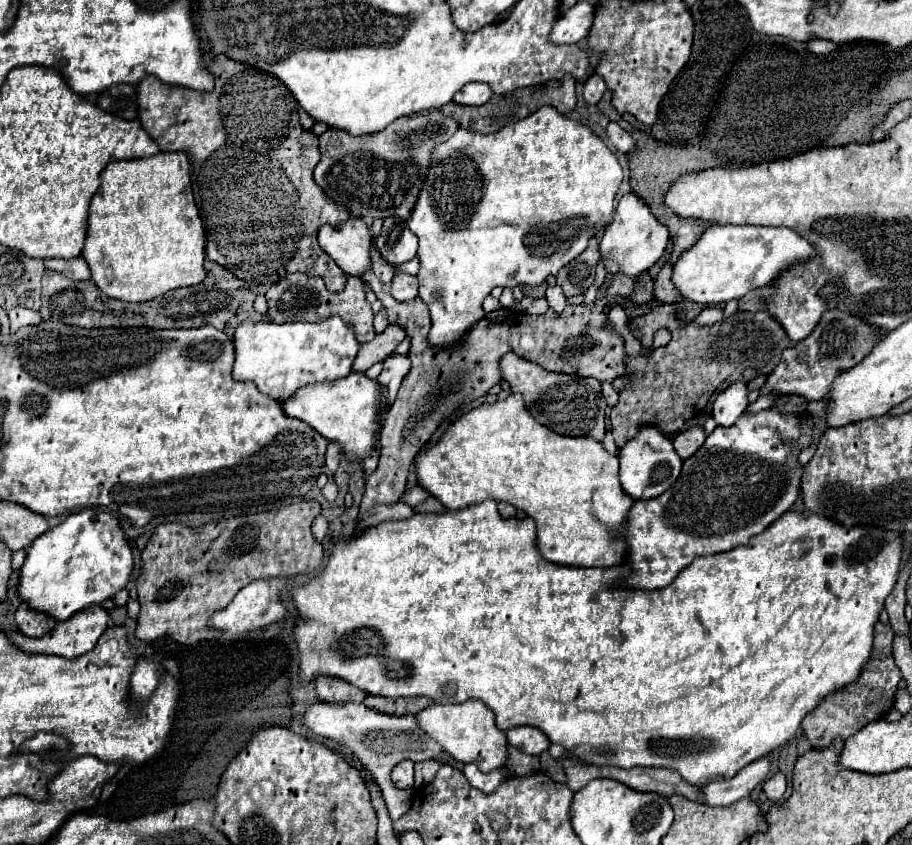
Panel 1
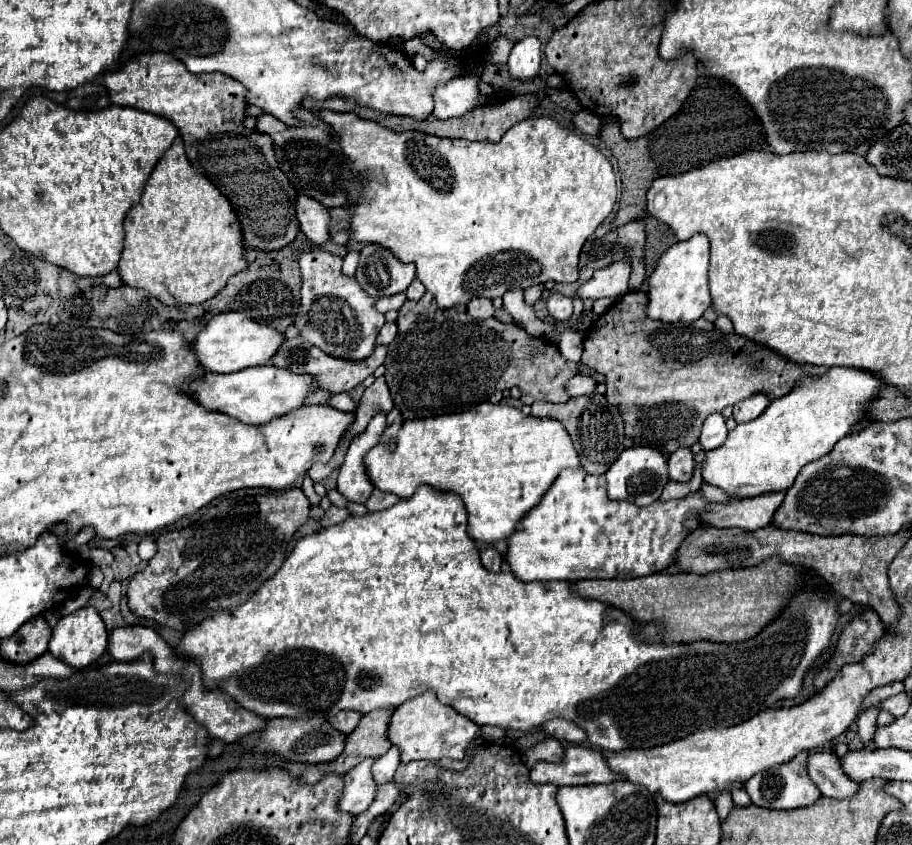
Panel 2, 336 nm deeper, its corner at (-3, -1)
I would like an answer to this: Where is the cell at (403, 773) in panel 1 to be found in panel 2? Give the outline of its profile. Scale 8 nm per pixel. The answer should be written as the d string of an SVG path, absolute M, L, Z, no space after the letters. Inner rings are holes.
M367 758L343 776L345 792L343 798L339 800L341 810L351 814L363 814L371 806L377 794L377 782L371 774L373 762L373 758Z

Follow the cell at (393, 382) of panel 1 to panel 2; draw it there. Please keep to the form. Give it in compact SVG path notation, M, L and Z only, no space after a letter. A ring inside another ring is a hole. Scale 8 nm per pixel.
M377 412L371 422L367 424L365 432L361 432L357 438L351 440L349 450L345 454L345 462L339 468L339 480L337 480L337 490L349 500L357 504L365 504L371 492L375 490L373 482L369 482L369 474L365 474L365 454L369 448L373 448L383 430L385 430L385 412Z

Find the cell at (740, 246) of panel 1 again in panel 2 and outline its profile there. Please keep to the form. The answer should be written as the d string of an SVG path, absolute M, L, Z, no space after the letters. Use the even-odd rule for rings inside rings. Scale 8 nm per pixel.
M695 234L685 242L671 246L649 278L647 314L661 322L693 322L711 306L709 294L709 240L705 234Z

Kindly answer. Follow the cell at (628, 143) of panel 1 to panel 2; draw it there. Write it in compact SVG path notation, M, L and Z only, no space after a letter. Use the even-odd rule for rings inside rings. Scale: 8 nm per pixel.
M581 110L579 114L575 114L573 118L573 124L587 136L597 136L599 130L601 130L601 120L599 116L591 114L589 110Z

